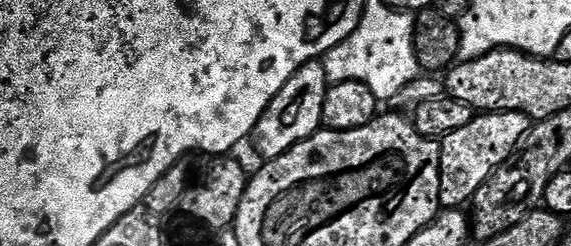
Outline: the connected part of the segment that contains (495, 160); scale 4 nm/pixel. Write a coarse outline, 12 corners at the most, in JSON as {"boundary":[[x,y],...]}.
{"boundary":[[474,115],[440,141],[442,209],[468,205],[530,127]]}

